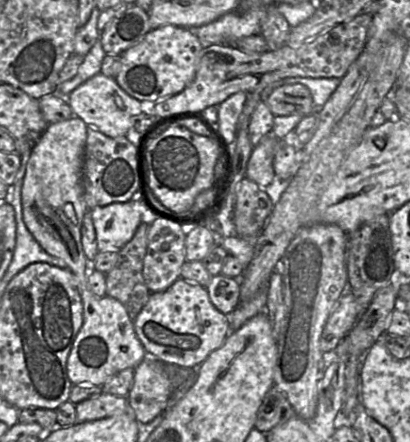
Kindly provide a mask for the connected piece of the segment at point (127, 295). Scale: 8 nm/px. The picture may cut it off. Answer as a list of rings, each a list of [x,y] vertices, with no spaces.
[[[141,222],[135,234],[119,251],[115,265],[106,275],[106,295],[117,299],[134,321],[151,292],[143,275],[143,260],[150,225]]]

